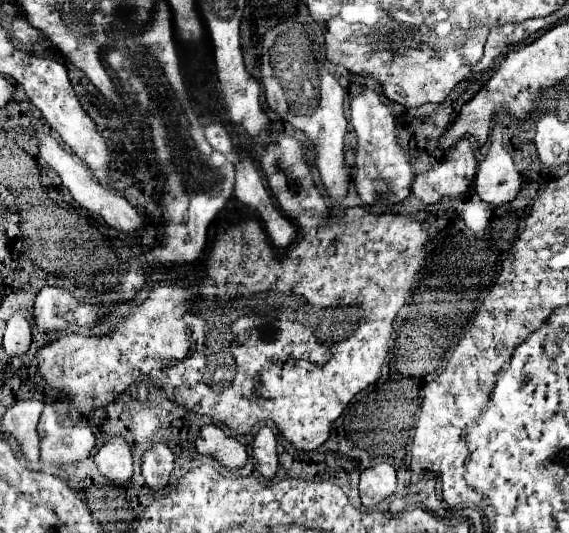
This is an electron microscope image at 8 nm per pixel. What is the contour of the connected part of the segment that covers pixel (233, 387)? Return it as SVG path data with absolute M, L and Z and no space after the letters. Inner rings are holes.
M362 207L349 208L346 210L345 215L342 217L331 216L329 218L329 223L331 223L331 240L329 242L325 242L325 240L317 240L315 244L313 242L307 242L305 238L303 240L297 240L297 244L293 244L293 248L287 248L287 256L279 256L277 254L277 258L275 258L275 254L273 254L273 248L271 248L271 244L269 244L269 238L267 238L267 234L263 232L263 228L261 228L261 224L257 222L257 220L249 220L249 222L241 222L241 224L237 224L237 226L228 226L227 228L219 228L217 231L215 244L213 244L211 248L211 252L209 252L209 258L205 260L205 264L201 264L201 266L187 266L187 268L181 268L181 280L189 280L189 284L187 282L169 282L169 284L163 284L163 286L155 286L151 292L149 292L149 296L147 296L147 300L143 302L143 304L137 304L137 308L131 312L131 314L127 314L119 324L117 324L117 328L119 330L113 330L111 334L107 334L107 336L81 336L81 334L69 334L69 336L63 336L63 338L59 338L59 340L55 340L53 344L47 344L47 346L43 346L39 352L37 352L37 368L39 368L39 376L51 386L51 388L55 388L55 390L59 390L59 392L63 392L63 396L69 400L69 404L71 404L71 410L69 410L69 418L71 420L85 420L85 418L89 418L89 416L93 416L93 412L97 410L97 408L103 408L103 406L107 406L107 404L111 404L111 402L115 402L137 378L139 378L139 374L145 374L145 376L149 376L159 388L163 388L163 392L167 394L167 398L171 400L171 402L175 402L175 404L181 404L181 406L185 406L185 408L189 408L189 410L193 410L195 414L201 414L201 416L207 416L207 418L211 418L215 424L219 424L219 426L227 426L227 430L231 430L233 434L237 434L237 436L241 436L241 434L249 434L251 430L253 430L253 426L257 426L257 424L275 424L277 426L277 430L279 430L279 434L293 446L293 448L297 448L297 450L315 450L315 448L319 448L327 438L329 438L329 430L331 430L331 424L339 418L339 414L345 410L345 406L349 404L349 400L357 394L357 392L361 392L363 388L367 388L369 384L373 384L377 378L379 378L379 374L381 374L381 366L383 366L383 362L385 362L385 356L387 356L387 352L389 352L389 338L391 338L391 330L393 330L393 320L395 320L395 316L397 316L397 312L399 312L399 308L405 304L405 300L407 300L407 296L411 294L411 288L413 288L413 284L419 280L419 270L421 270L421 264L423 264L423 258L425 258L425 244L427 244L427 240L429 240L429 236L427 236L427 232L423 230L423 224L421 222L415 222L415 220L411 220L409 216L399 216L399 214L383 214L383 216L373 216L373 214L368 213ZM205 296L213 296L213 300L203 300Z

